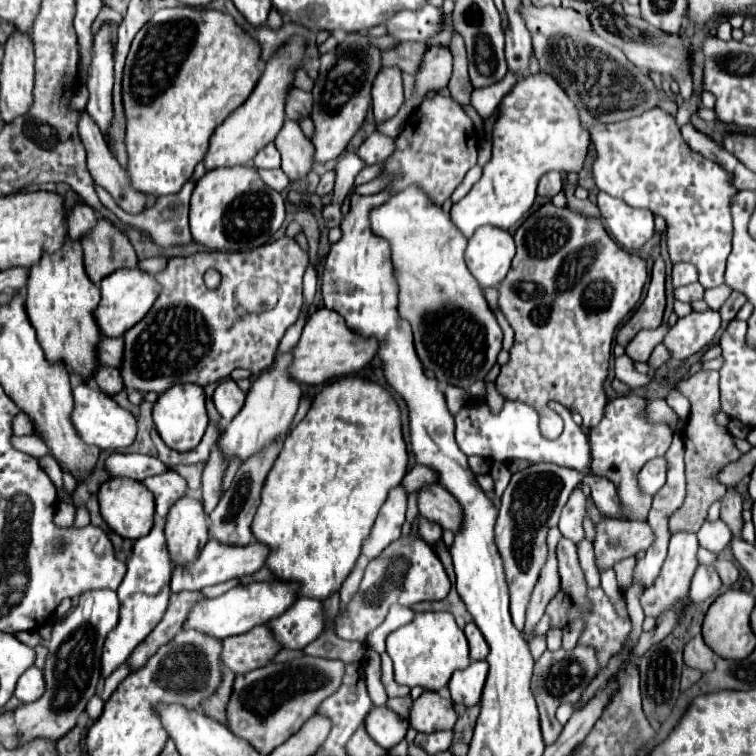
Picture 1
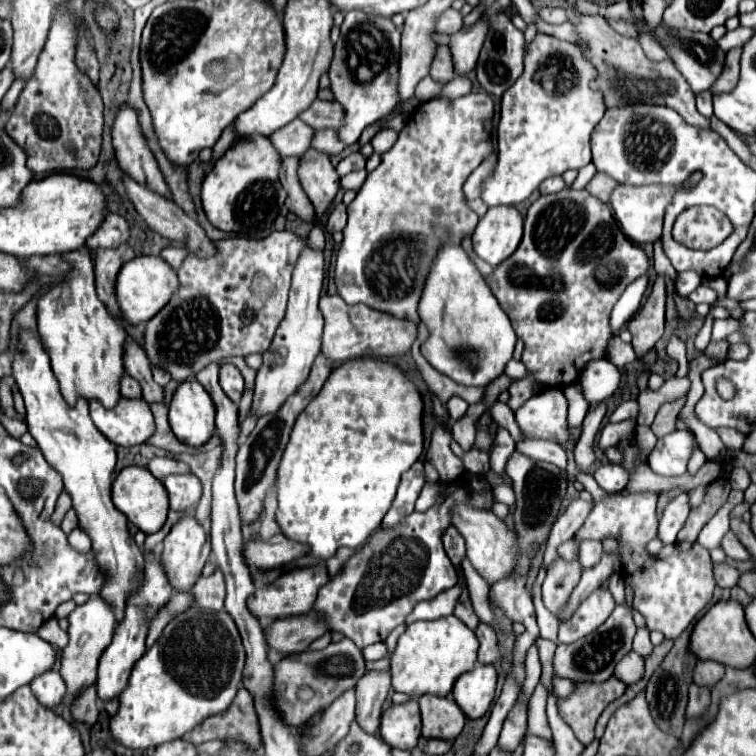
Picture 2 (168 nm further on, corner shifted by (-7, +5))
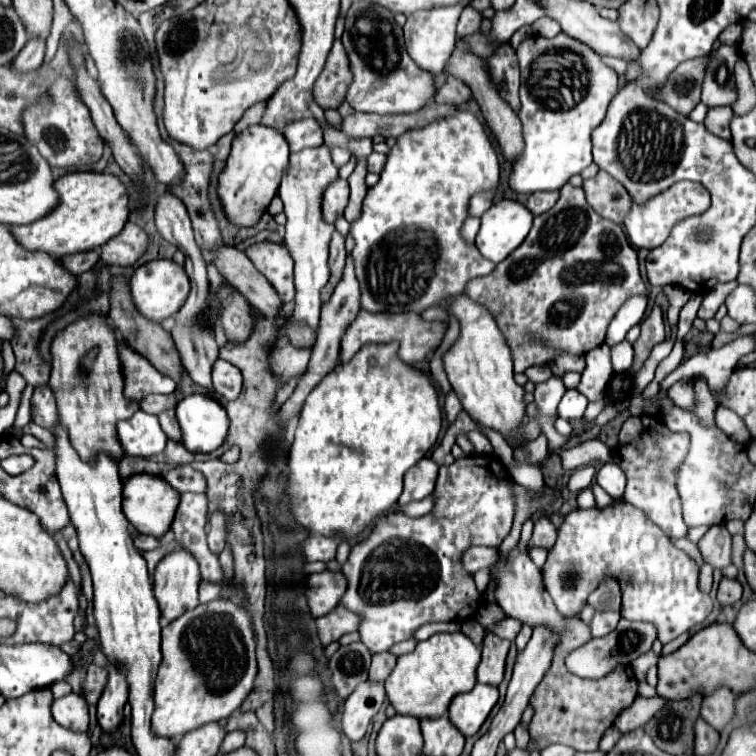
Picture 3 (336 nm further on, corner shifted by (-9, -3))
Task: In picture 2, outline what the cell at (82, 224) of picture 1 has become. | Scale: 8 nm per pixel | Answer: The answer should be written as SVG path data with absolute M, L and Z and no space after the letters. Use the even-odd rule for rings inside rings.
M107 211L105 221L101 221L99 229L87 239L87 247L93 251L99 247L117 247L119 243L125 243L127 237L129 237L127 221L121 215Z

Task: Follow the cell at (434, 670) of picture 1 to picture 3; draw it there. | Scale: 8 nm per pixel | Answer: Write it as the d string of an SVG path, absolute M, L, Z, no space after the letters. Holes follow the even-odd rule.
M437 633L427 641L419 641L413 653L401 655L397 659L393 673L385 681L387 699L399 715L437 719L447 711L455 695L475 687L475 669L479 659L481 651L463 633Z

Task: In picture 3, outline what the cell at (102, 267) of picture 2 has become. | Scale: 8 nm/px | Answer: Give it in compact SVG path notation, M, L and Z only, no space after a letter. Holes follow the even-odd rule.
M113 277L113 293L111 293L111 313L109 317L115 321L117 329L121 331L121 335L127 339L127 343L139 351L141 355L145 355L151 365L161 371L163 375L171 377L177 385L181 383L181 377L183 377L183 371L181 371L181 359L177 355L177 347L171 339L171 333L167 333L159 323L155 321L149 321L145 319L133 305L131 301L131 293L129 293L129 287L127 287L127 279L123 277Z

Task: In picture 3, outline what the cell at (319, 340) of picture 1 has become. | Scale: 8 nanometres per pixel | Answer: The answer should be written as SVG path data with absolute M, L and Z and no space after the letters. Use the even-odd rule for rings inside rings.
M361 311L341 341L341 359L349 361L357 353L357 349L361 349L365 343L399 341L401 343L399 357L405 363L419 363L429 355L429 351L433 351L435 347L441 345L441 339L443 339L447 327L449 325L441 323L441 321L425 321L425 319L421 319L419 313L369 313L369 311Z

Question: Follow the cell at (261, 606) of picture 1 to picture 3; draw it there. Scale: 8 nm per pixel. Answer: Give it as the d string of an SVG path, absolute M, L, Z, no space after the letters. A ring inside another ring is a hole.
M323 571L323 573L311 575L307 601L309 601L313 617L321 617L333 611L339 605L345 591L347 591L347 579L343 573Z

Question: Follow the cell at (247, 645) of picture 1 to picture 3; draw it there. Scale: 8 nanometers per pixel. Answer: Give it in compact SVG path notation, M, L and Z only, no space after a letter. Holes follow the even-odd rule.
M339 605L331 613L317 619L319 639L321 639L323 645L329 645L333 641L339 641L341 635L357 631L359 623L361 623L361 617L357 613L353 613L347 607Z

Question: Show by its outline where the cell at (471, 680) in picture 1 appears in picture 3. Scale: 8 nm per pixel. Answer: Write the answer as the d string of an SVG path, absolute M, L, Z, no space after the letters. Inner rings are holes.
M477 683L471 691L461 693L451 701L449 719L465 737L473 737L485 723L497 699L499 699L497 687Z

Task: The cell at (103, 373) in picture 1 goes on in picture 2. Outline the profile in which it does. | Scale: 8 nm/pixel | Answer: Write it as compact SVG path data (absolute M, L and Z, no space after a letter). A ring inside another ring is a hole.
M121 375L121 395L123 397L129 397L129 399L135 399L135 397L141 397L141 387L135 379L131 379L131 375Z

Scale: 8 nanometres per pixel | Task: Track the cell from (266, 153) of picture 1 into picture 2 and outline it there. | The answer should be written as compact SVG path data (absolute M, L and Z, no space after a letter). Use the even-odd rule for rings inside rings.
M295 119L287 127L281 127L279 131L275 131L269 137L269 141L273 143L273 147L279 151L283 159L283 157L303 155L303 151L307 151L307 147L311 145L311 135L313 135L313 129L307 127L301 119Z

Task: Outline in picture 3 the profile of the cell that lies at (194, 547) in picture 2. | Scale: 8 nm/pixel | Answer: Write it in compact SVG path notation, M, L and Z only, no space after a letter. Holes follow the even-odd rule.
M179 549L159 561L155 569L153 595L161 609L161 617L167 623L199 605L199 583L201 573L197 561L189 551Z

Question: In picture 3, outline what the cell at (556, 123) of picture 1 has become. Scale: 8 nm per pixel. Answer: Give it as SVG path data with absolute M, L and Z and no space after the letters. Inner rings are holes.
M563 31L551 39L533 35L519 43L517 59L521 67L521 111L525 149L513 163L509 185L517 193L557 191L571 175L591 165L591 133L605 119L607 107L619 91L615 69L603 63L585 43ZM581 81L583 95L579 101L567 101L567 89L575 93L573 83ZM559 95L559 99L557 99Z

